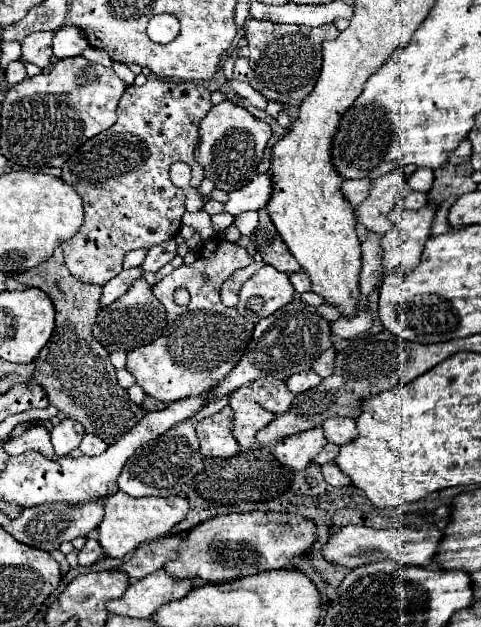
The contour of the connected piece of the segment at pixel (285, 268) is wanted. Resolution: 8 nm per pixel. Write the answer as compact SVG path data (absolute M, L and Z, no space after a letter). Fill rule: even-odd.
M260 210L258 214L260 214L260 220L258 220L258 228L252 236L252 244L262 254L264 262L286 274L298 272L300 264L292 258L290 250L284 246L284 242L280 238L280 234L274 230L268 210Z

